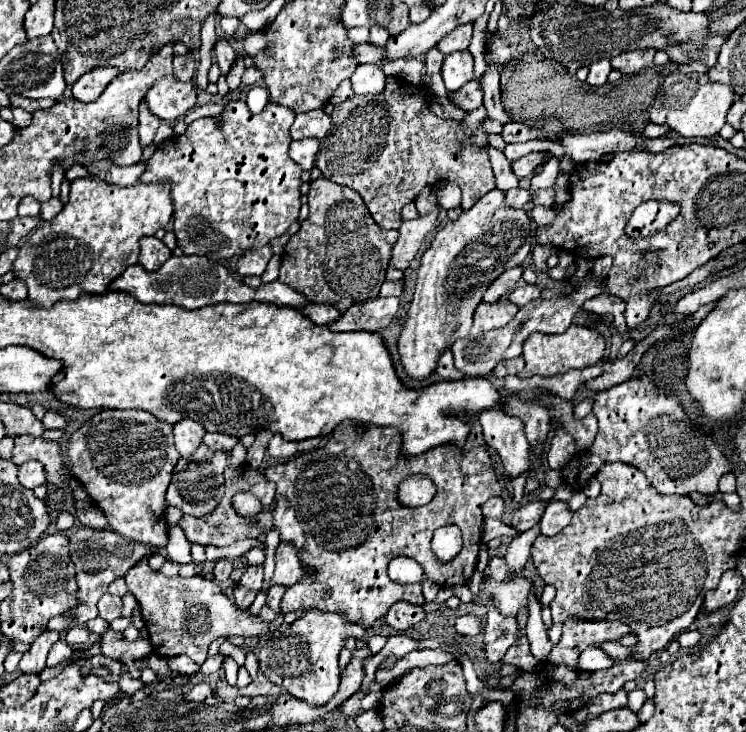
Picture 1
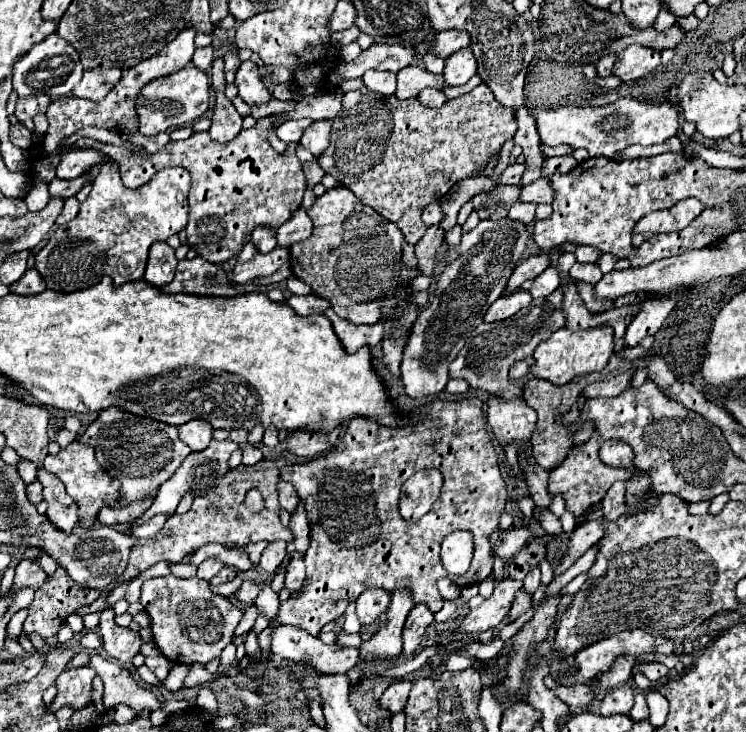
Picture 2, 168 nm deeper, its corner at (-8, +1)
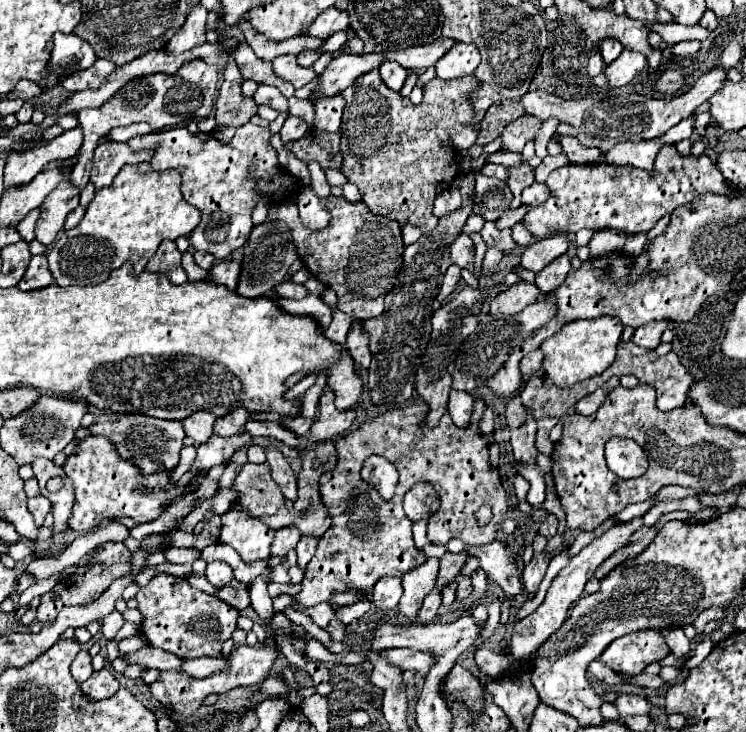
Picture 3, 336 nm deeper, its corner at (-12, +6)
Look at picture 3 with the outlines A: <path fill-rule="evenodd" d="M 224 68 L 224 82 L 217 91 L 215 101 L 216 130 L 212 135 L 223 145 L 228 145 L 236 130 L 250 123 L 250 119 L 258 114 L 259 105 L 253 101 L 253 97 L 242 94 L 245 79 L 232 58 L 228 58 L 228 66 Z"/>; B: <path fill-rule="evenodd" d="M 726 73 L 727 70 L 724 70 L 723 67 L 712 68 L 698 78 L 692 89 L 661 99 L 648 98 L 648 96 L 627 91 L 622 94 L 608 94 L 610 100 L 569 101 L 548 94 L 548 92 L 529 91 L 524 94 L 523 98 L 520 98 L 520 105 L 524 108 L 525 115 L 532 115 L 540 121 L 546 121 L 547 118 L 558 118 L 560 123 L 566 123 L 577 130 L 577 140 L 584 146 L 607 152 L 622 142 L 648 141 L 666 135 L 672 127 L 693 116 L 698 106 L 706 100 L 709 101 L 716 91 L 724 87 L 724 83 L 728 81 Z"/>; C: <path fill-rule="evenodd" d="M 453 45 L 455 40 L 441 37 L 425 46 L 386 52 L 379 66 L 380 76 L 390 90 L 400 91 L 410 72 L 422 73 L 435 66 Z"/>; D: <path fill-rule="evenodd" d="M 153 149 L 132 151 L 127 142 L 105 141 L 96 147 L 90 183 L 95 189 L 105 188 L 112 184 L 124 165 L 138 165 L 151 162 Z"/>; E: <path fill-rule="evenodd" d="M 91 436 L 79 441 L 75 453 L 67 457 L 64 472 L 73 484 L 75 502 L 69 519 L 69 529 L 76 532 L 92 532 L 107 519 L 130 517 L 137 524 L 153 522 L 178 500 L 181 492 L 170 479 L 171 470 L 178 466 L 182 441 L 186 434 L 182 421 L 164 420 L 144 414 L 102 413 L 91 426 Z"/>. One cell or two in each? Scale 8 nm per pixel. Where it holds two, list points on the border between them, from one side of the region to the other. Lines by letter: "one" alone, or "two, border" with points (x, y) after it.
A: one
B: one
C: two, border (384, 61), (395, 60), (409, 72)
D: one
E: two, border (91, 435), (107, 437), (121, 457), (132, 461), (144, 473), (170, 471)

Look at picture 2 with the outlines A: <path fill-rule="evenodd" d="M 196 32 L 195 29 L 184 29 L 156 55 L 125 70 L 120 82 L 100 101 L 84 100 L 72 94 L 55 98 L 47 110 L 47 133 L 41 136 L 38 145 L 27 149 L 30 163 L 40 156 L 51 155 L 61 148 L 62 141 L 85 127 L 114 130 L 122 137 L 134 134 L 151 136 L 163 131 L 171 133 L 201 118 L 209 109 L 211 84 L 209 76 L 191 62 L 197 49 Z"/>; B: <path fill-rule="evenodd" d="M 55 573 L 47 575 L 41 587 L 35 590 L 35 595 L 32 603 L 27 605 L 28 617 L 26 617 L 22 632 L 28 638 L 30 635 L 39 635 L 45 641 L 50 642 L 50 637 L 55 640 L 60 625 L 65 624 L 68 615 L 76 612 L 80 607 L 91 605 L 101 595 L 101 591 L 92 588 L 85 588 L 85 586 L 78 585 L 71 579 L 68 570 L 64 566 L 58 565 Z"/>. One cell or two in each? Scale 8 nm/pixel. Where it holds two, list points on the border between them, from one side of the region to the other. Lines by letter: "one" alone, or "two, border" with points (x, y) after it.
A: two, border (190, 62), (170, 74), (152, 79), (138, 93), (135, 107), (139, 133)
B: one

